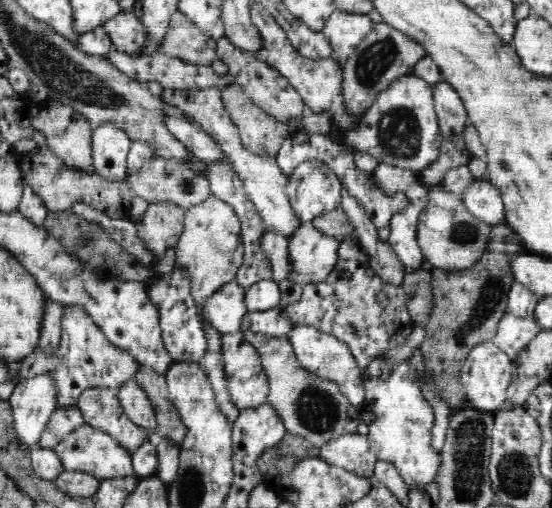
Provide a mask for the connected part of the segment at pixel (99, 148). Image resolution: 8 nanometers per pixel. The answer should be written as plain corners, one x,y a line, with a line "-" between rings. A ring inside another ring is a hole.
112,121
94,129
93,159
98,174
111,182
126,183
133,140
129,133

